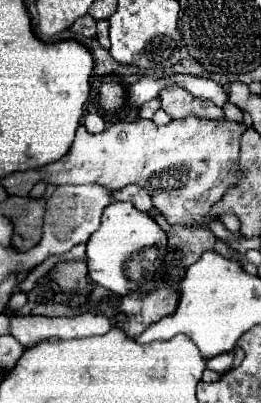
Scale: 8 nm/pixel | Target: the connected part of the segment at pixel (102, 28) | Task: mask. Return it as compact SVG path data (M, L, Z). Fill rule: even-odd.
M97 21L97 41L101 43L103 49L109 49L109 23L107 21Z

